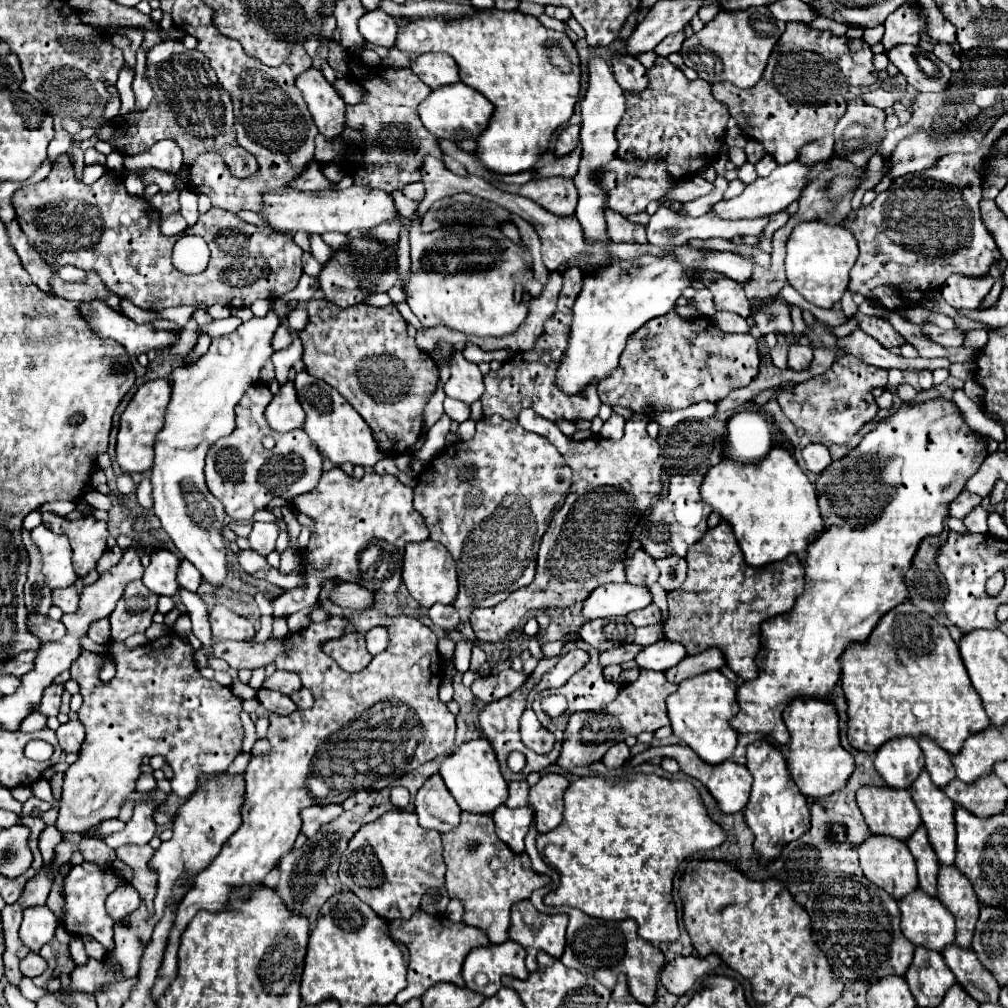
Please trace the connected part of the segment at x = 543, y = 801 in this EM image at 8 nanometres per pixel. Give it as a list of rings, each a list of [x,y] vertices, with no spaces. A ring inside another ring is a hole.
[[[546,773],[540,777],[540,781],[530,787],[530,805],[536,811],[536,829],[540,833],[552,831],[560,825],[562,819],[562,795],[570,781],[558,773]]]

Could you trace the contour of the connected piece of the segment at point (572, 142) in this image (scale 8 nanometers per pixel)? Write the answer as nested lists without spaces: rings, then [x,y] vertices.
[[[568,125],[556,139],[554,145],[554,153],[556,155],[568,155],[576,149],[578,145],[578,133],[580,133],[580,125]]]

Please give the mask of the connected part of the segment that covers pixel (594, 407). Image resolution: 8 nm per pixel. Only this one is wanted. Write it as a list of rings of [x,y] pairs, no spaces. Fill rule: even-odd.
[[[530,351],[512,355],[512,359],[508,359],[498,371],[490,371],[484,375],[486,391],[480,397],[482,413],[486,417],[500,415],[502,419],[516,419],[522,409],[530,408],[548,421],[556,421],[556,419],[590,421],[592,417],[596,417],[600,409],[600,399],[596,389],[586,389],[582,397],[566,397],[564,393],[558,393],[558,387],[554,385],[554,369],[558,369],[558,361],[554,359],[544,359]]]

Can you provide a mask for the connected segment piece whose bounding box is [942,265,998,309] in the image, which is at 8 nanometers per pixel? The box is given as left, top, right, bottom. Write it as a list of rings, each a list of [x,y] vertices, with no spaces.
[[[994,265],[994,273],[990,273],[990,277],[982,277],[982,281],[954,275],[946,281],[942,297],[954,309],[976,309],[980,307],[982,299],[988,295],[996,279],[998,279],[998,265]]]

